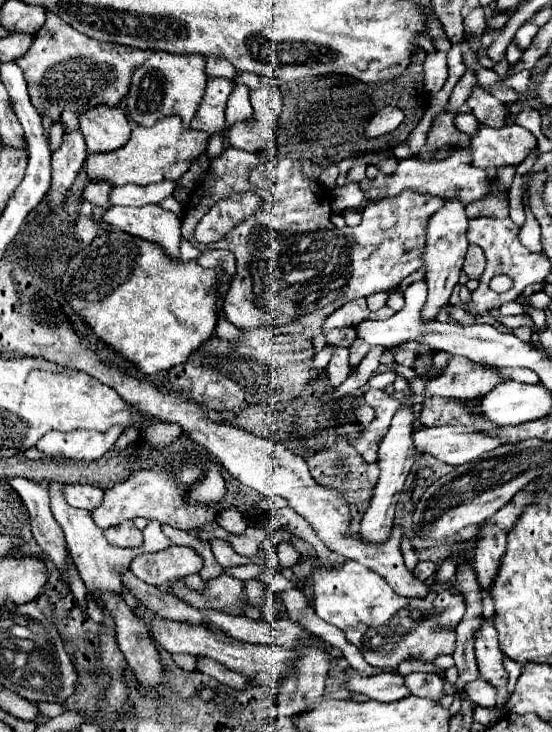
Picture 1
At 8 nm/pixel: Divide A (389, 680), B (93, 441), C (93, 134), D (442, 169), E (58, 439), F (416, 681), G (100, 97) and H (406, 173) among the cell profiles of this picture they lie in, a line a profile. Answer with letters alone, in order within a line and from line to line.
A
B E
C
D H
F
G

